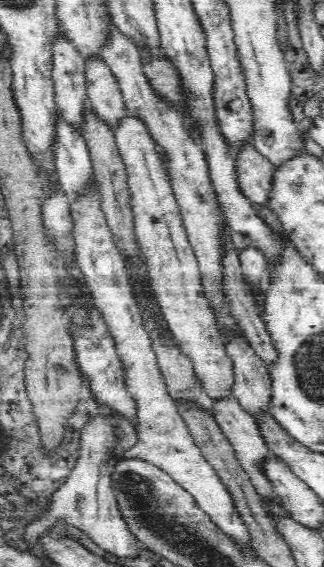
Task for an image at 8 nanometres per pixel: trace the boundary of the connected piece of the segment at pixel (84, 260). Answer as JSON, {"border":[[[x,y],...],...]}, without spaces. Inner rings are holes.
{"border":[[[98,192],[83,200],[73,200],[75,229],[75,252],[87,284],[95,300],[98,317],[113,344],[116,358],[119,359],[127,395],[135,404],[139,441],[131,447],[124,458],[135,459],[156,465],[194,496],[199,507],[215,525],[225,533],[249,544],[249,534],[245,522],[234,508],[234,501],[221,479],[190,437],[184,420],[178,415],[175,402],[167,390],[166,377],[158,362],[158,354],[153,349],[151,335],[145,325],[138,304],[133,299],[130,281],[126,275],[124,261],[115,249],[104,213],[98,203]]]}

